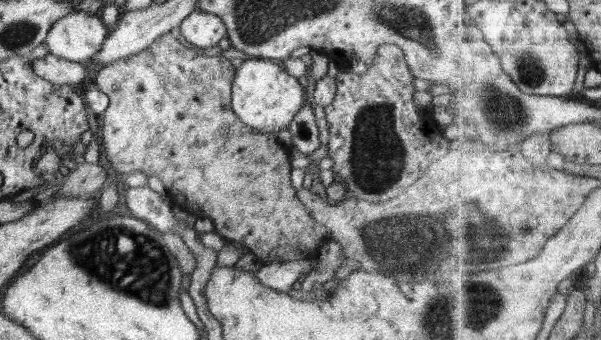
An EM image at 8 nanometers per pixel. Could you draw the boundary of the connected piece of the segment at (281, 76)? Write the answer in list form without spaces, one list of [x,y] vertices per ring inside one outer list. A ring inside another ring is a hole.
[[[250,57],[236,70],[231,107],[244,125],[253,131],[271,133],[287,129],[305,103],[304,81],[289,75],[278,61]]]

